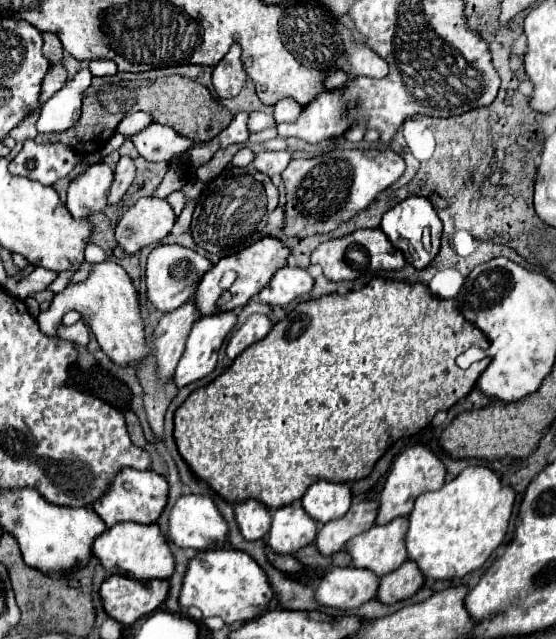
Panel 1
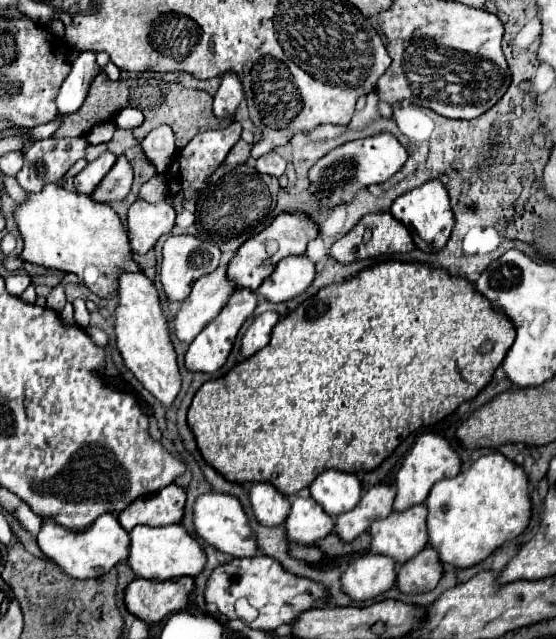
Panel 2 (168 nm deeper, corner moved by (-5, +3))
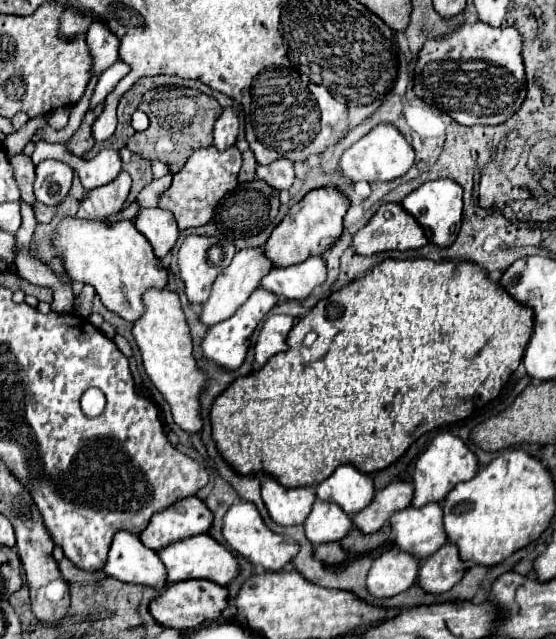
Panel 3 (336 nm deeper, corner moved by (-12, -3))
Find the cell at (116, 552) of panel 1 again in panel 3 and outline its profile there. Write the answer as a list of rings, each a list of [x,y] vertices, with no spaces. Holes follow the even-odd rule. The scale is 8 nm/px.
[[[198,534],[198,536],[182,540],[182,542],[174,542],[166,548],[162,548],[158,552],[158,556],[168,570],[168,582],[170,584],[190,580],[190,578],[204,578],[204,580],[212,580],[216,584],[228,586],[240,574],[238,558],[208,534]]]

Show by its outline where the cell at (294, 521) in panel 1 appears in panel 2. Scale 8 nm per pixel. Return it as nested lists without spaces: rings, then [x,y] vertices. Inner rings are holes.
[[[295,496],[291,500],[291,510],[283,526],[291,542],[311,546],[313,542],[333,532],[333,518],[325,516],[325,510],[315,504],[313,498]]]

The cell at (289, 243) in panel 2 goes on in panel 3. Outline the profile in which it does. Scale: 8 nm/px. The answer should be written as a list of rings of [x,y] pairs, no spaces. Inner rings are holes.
[[[324,186],[310,190],[298,204],[290,208],[284,220],[276,226],[270,240],[266,242],[266,256],[274,266],[290,266],[304,262],[310,256],[322,256],[342,234],[344,216],[350,208],[350,200],[336,186]]]

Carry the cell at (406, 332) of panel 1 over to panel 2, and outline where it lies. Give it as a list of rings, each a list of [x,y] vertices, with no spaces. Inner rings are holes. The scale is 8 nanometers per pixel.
[[[381,262],[373,268],[367,268],[359,272],[355,278],[345,280],[341,284],[329,284],[321,288],[315,296],[307,298],[303,304],[299,304],[293,312],[289,312],[279,324],[273,328],[271,342],[261,348],[253,358],[247,358],[239,364],[235,364],[225,376],[215,378],[205,382],[187,412],[187,424],[195,436],[197,448],[203,454],[205,462],[211,464],[225,480],[231,482],[271,482],[279,492],[283,494],[295,494],[301,488],[309,488],[311,482],[325,470],[341,470],[349,474],[359,474],[359,472],[371,472],[375,470],[391,452],[399,446],[401,440],[405,440],[411,432],[415,432],[415,422],[417,430],[423,426],[433,426],[445,416],[449,416],[459,404],[465,400],[471,400],[479,394],[481,388],[485,388],[493,372],[499,368],[501,360],[505,358],[507,350],[511,348],[515,340],[515,330],[513,324],[507,320],[507,316],[495,312],[491,304],[481,298],[481,294],[475,292],[473,284],[451,276],[443,268],[431,268],[425,264],[407,264],[407,262]],[[493,338],[495,348],[487,356],[479,354],[479,346],[487,340]]]

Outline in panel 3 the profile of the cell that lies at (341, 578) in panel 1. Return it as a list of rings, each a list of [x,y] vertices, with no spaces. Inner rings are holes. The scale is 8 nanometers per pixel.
[[[392,548],[378,556],[368,572],[368,592],[386,598],[408,590],[418,578],[420,560],[400,548]]]

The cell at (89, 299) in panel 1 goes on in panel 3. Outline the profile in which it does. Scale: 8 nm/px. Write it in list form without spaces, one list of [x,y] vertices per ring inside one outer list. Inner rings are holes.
[[[148,290],[144,294],[144,306],[146,312],[140,318],[140,322],[134,324],[132,334],[140,348],[146,374],[150,376],[154,386],[162,392],[162,396],[168,400],[174,422],[190,434],[200,432],[202,430],[200,394],[206,388],[208,376],[198,368],[196,358],[192,354],[192,336],[184,312],[180,308],[178,294],[172,290]]]

